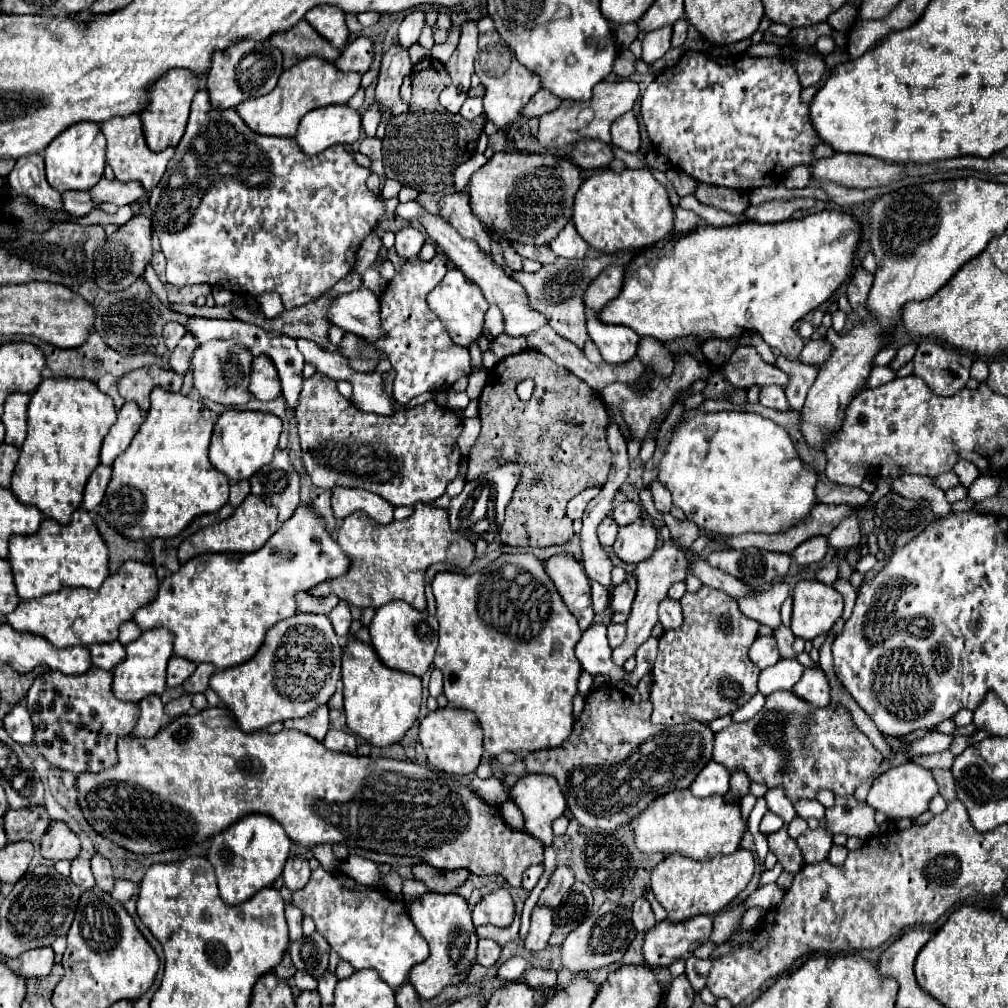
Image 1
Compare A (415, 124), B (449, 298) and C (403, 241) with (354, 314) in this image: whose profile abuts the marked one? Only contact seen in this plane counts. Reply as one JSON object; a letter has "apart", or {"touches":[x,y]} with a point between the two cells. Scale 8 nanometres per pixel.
{"A":"apart","B":"apart","C":"apart"}

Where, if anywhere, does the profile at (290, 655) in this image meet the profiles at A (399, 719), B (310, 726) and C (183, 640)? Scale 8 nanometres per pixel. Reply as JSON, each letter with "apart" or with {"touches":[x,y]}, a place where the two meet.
{"A":{"touches":[340,661]},"B":{"touches":[305,715]},"C":{"touches":[260,645]}}

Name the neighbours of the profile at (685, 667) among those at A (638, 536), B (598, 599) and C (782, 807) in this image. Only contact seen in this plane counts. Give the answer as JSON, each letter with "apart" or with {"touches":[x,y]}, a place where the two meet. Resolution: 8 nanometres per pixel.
{"A":"apart","B":"apart","C":"apart"}

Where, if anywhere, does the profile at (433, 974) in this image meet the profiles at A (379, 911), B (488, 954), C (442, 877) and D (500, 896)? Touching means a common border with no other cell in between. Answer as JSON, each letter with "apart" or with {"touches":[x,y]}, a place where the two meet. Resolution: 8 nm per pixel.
{"A":{"touches":[423,937]},"B":{"touches":[476,950]},"C":{"touches":[441,893]},"D":{"touches":[471,919]}}

